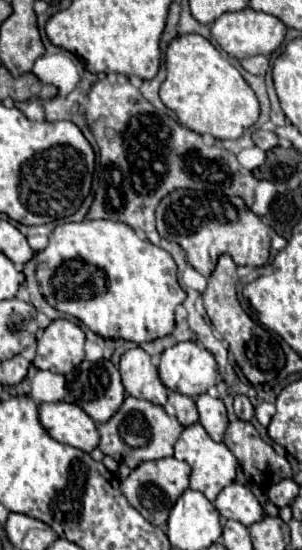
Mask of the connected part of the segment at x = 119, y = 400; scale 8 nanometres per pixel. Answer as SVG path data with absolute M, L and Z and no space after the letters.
M99 360L99 362L81 362L71 374L65 376L67 380L67 394L65 402L77 404L83 408L95 422L107 422L123 404L125 390L119 378L119 370L111 360Z

